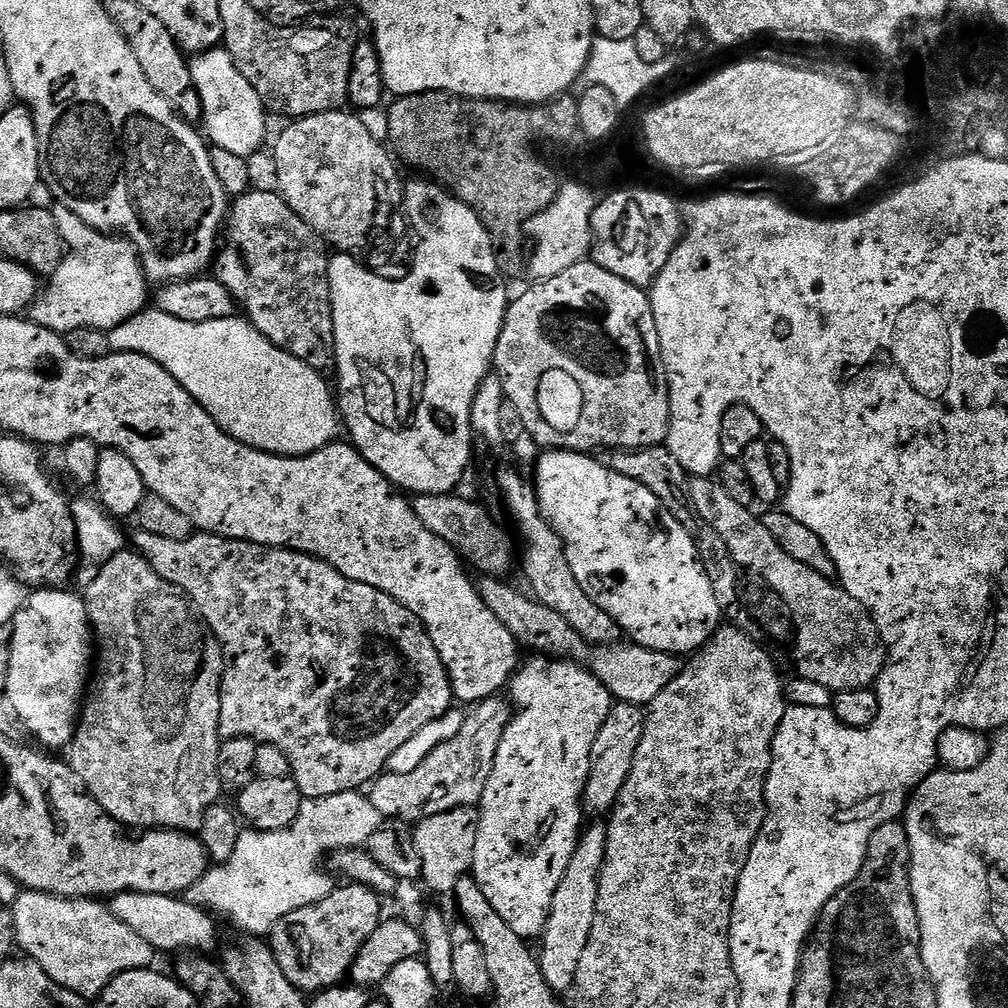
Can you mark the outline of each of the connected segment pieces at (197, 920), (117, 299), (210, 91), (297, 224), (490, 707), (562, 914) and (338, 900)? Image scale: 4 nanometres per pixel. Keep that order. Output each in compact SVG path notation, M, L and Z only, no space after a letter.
M123 892L111 901L110 907L118 919L142 934L142 938L146 938L157 953L176 952L179 948L196 948L192 950L208 954L216 944L217 921L213 913L205 910L199 903L187 904L184 898L162 894Z
M56 206L51 209L54 214L54 218L58 222L58 230L60 231L61 238L64 239L64 246L66 249L66 255L64 257L64 263L61 264L60 269L54 273L51 277L50 283L52 285L49 286L48 289L41 291L39 295L37 295L36 299L32 301L32 307L30 309L30 318L33 320L35 324L38 326L42 326L43 328L48 328L51 332L58 332L61 334L66 334L70 330L82 330L83 328L93 328L94 330L102 330L103 332L109 333L113 328L118 327L122 322L126 322L130 318L134 318L138 315L139 312L145 311L147 302L150 300L150 292L148 296L148 288L150 289L150 281L147 276L144 274L144 266L140 263L140 255L136 253L135 246L129 242L129 240L125 240L123 235L120 234L109 234L107 232L96 232L90 226L86 226L86 222L82 222L82 218L78 218L78 214L74 214L70 210L66 210L65 208Z
M223 46L199 53L191 61L190 67L193 89L202 102L202 128L205 128L203 131L207 139L215 147L230 150L230 154L252 158L264 144L264 116L266 117L264 103L262 98L258 98L254 86L242 78L238 66L234 66L234 58Z
M249 190L231 201L222 247L214 261L215 279L221 280L226 290L230 290L248 323L257 328L271 344L306 362L306 366L315 372L331 373L336 366L336 339L328 285L329 249L316 231L306 226L306 222L302 222L294 210L290 210L279 191L256 191Z
M494 695L475 705L465 715L462 730L450 742L435 748L426 762L422 762L422 766L416 767L410 774L385 771L371 785L371 802L385 821L419 822L455 808L479 805L498 754L498 742L502 742L502 734L514 715L513 705L507 699L500 699L504 698Z
M602 823L585 827L578 846L574 850L574 858L570 858L570 866L566 866L566 874L562 874L562 882L558 882L558 890L554 890L554 902L550 906L548 925L542 933L544 949L539 949L540 969L546 982L558 994L571 989L576 983L578 962L582 962L582 950L586 950L586 942L590 938L590 930L594 926L594 914L598 902L598 886L600 871L608 849L608 829Z
M348 882L343 886L345 888L333 887L332 893L322 898L322 902L286 914L270 934L270 947L278 958L278 966L282 966L282 974L305 994L337 987L343 981L340 979L351 973L362 946L366 946L366 940L382 923L379 892L364 884Z

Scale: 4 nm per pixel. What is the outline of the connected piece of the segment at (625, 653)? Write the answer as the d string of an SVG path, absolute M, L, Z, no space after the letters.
M494 576L483 577L478 584L480 597L486 606L490 606L498 622L502 622L502 626L514 634L517 644L525 649L533 648L531 651L536 654L584 665L607 686L608 693L619 703L637 706L652 704L654 698L658 698L658 694L662 694L662 690L666 690L666 686L680 676L681 657L673 656L671 652L650 650L635 642L588 644L582 634L578 634L578 630L574 630L574 626L562 618L562 614L554 614L554 610L550 610L550 606L541 600L528 594L523 596L518 589L504 583L508 582Z

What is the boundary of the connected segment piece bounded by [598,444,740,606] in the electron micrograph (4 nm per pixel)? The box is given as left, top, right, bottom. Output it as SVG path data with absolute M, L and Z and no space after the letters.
M659 444L653 448L610 448L601 451L598 459L602 466L614 470L614 474L622 474L622 478L634 478L634 482L646 486L646 490L650 490L654 498L664 503L665 510L684 527L690 538L694 538L700 561L704 563L706 578L710 578L710 590L714 590L714 598L718 598L721 606L735 605L740 587L738 565L726 542L722 542L722 538L714 534L714 530L698 514L698 510L694 510L694 502L690 498L690 477L685 468L678 466L678 458L674 458L674 454L670 454L664 444Z

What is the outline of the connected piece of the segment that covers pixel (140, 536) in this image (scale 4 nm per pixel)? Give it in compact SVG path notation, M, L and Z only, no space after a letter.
M139 530L133 532L133 536L130 536L131 547L139 552L147 564L151 564L163 580L173 584L195 605L207 624L208 631L216 635L223 647L230 667L225 671L224 689L220 692L221 737L229 740L250 738L256 741L257 745L278 746L278 750L286 754L292 767L291 777L305 798L317 800L330 794L355 792L371 785L387 769L390 754L394 754L398 746L410 742L410 738L414 738L414 734L418 734L422 726L434 722L434 718L442 718L442 714L446 714L449 708L453 707L452 679L448 676L438 650L434 650L434 642L430 642L430 634L424 629L424 623L390 594L374 590L374 586L366 586L366 582L354 582L334 570L334 566L313 556L292 552L288 548L267 548L254 542L231 540L211 534L193 534L182 542L174 542L174 538L162 538L159 534Z

